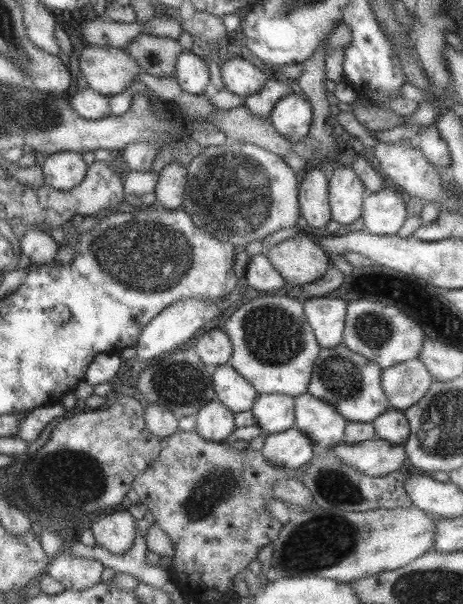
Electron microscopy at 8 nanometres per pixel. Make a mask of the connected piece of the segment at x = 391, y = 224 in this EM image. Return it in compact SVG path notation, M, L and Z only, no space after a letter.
M386 186L385 189L368 192L362 200L361 219L366 233L396 235L408 218L402 194Z

